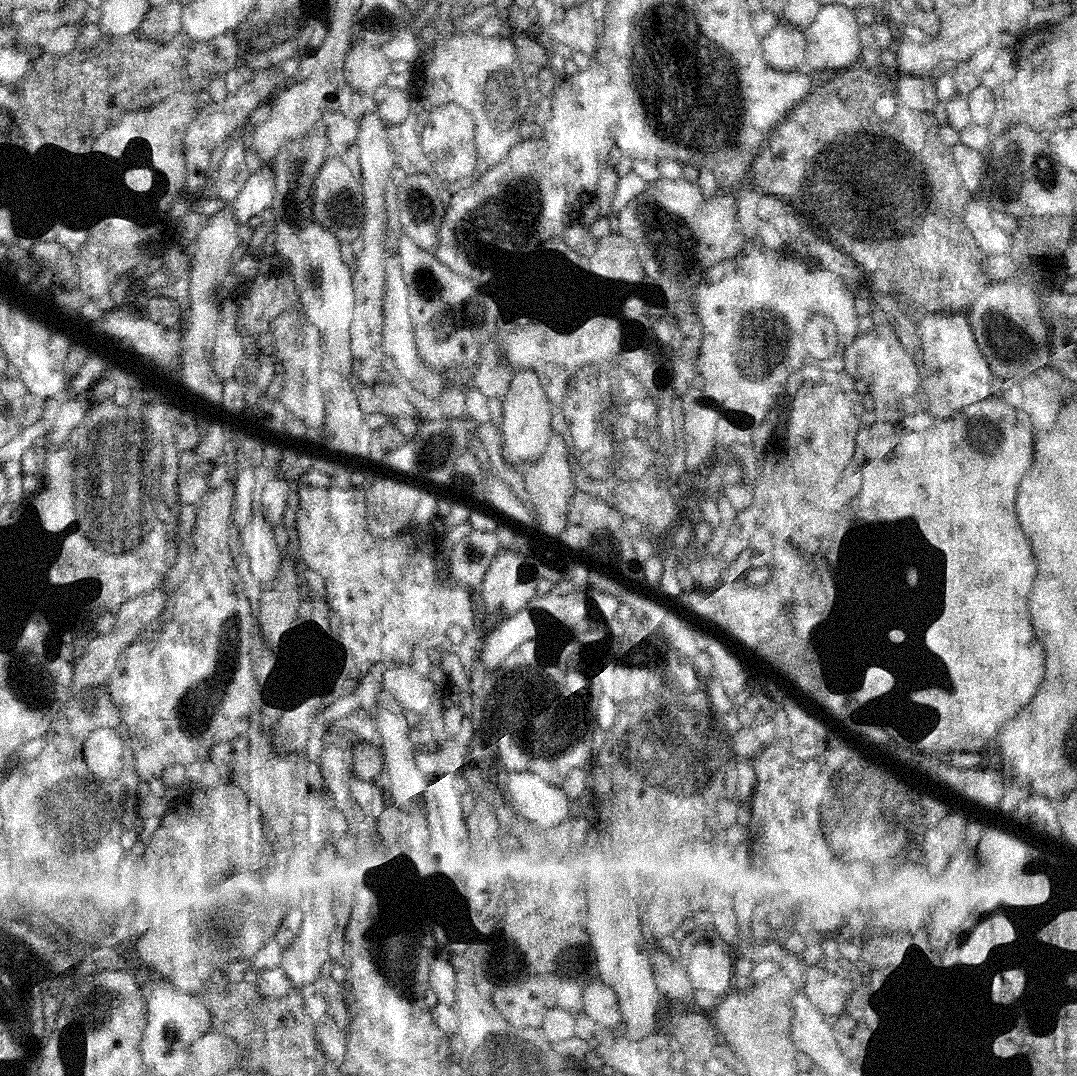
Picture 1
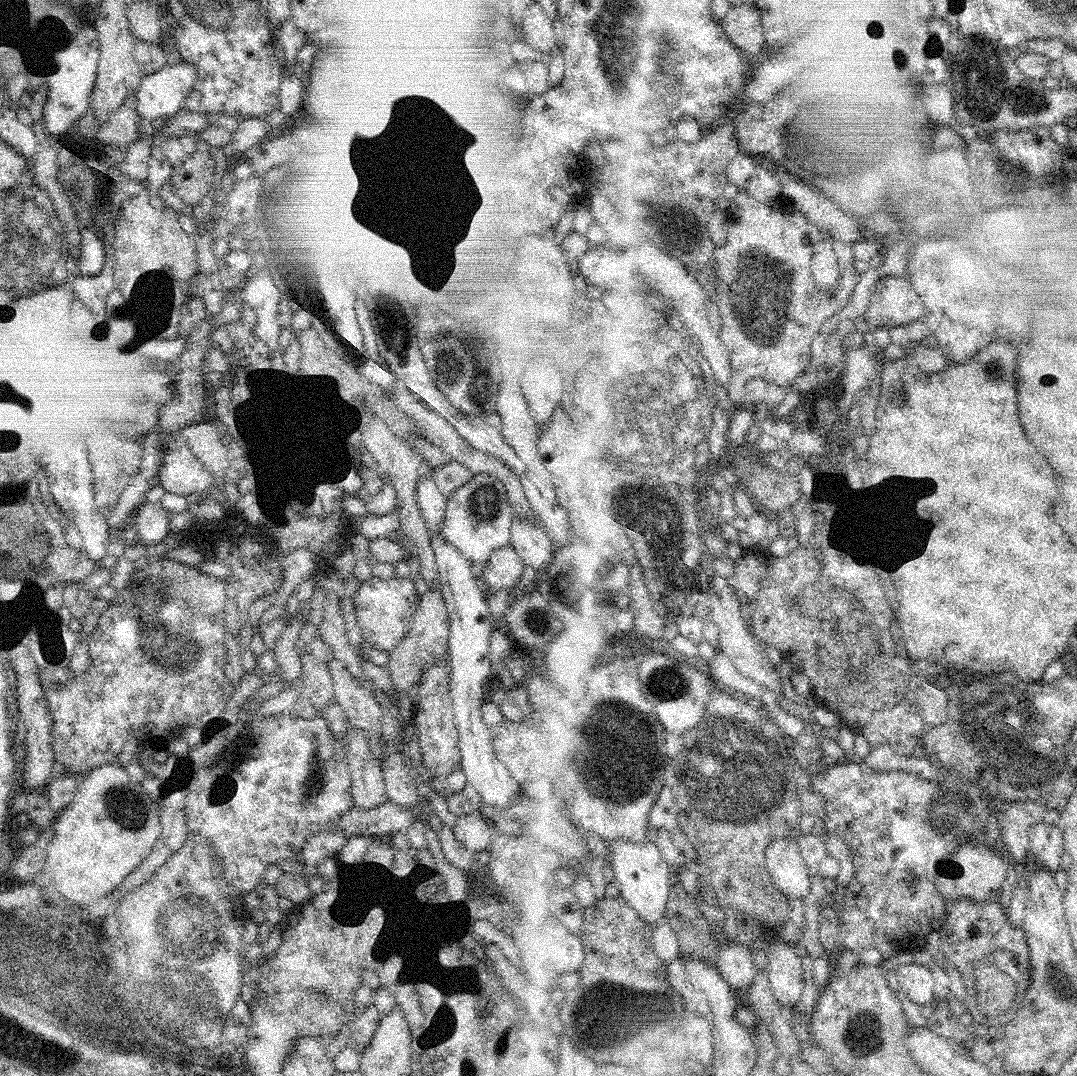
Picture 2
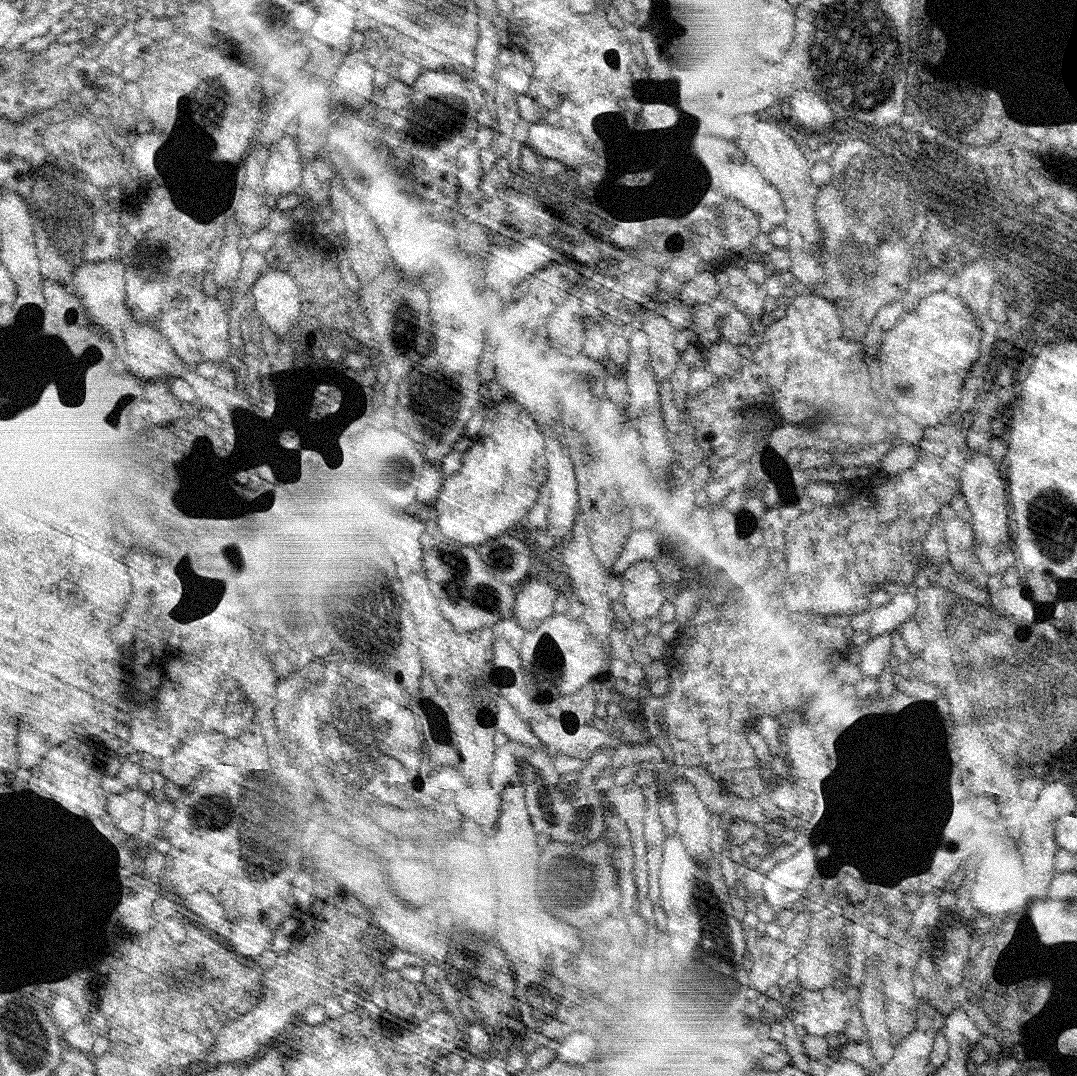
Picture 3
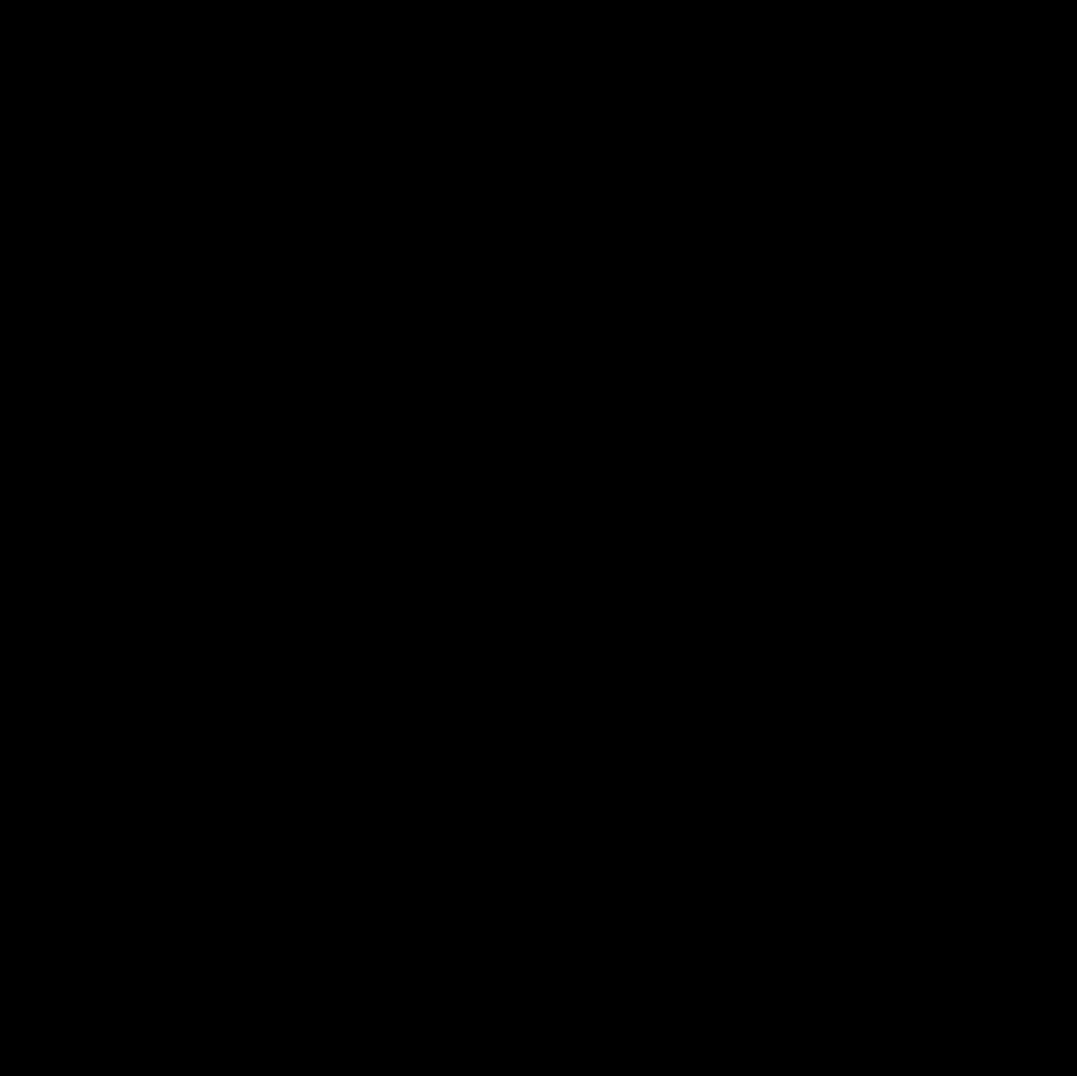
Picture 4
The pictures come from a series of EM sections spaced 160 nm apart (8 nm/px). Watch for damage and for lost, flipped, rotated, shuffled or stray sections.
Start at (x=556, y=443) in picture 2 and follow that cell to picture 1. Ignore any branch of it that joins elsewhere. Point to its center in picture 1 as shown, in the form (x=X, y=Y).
(x=548, y=480)

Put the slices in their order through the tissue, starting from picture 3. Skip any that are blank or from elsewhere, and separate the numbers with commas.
3, 2, 1

